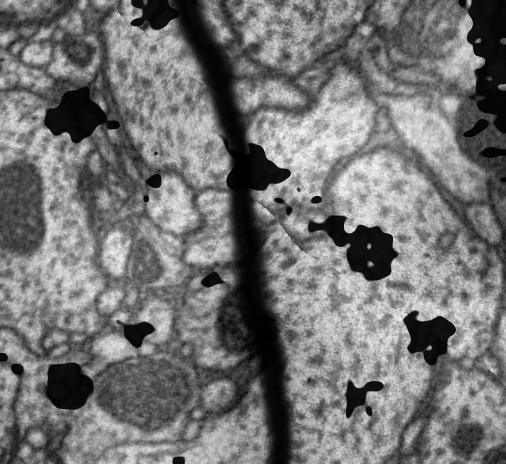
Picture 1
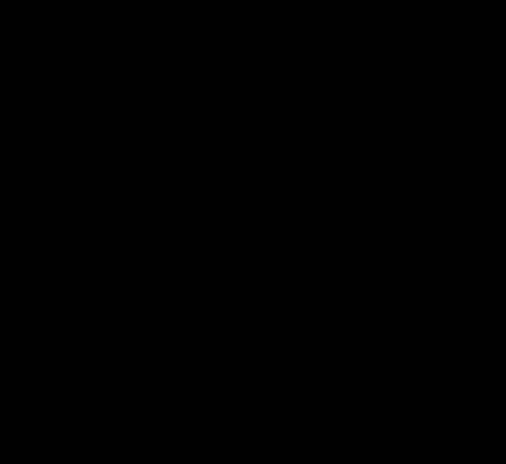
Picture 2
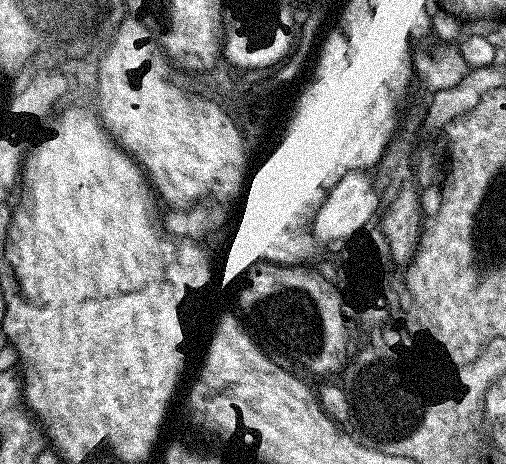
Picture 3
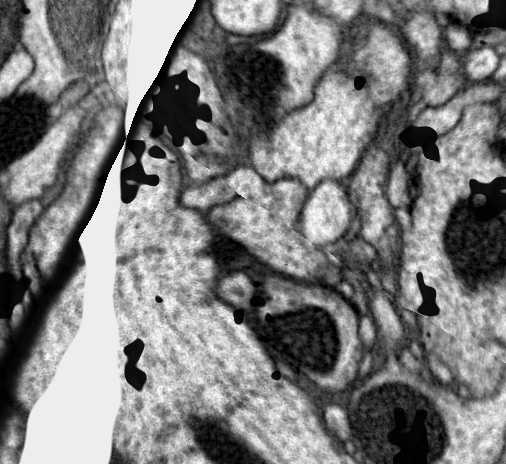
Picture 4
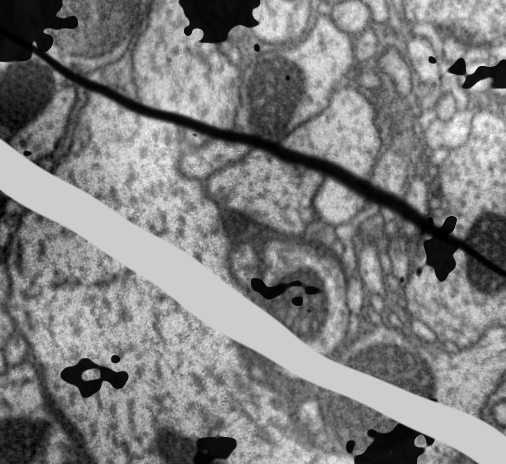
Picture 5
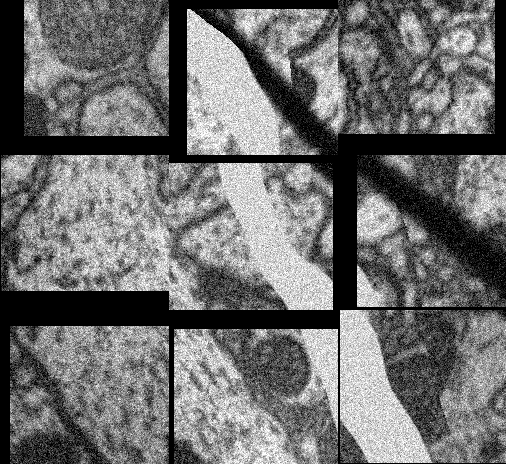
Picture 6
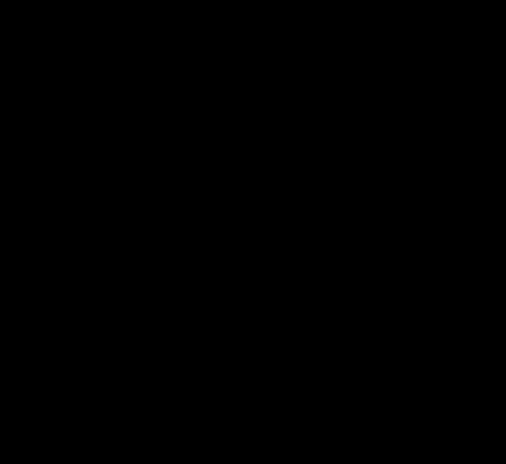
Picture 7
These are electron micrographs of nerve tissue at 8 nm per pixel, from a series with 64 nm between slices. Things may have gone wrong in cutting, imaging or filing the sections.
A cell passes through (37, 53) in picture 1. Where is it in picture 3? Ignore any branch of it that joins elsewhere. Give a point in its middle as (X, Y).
(478, 51)

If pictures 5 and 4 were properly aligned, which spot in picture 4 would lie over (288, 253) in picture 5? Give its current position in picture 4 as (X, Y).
(291, 291)

